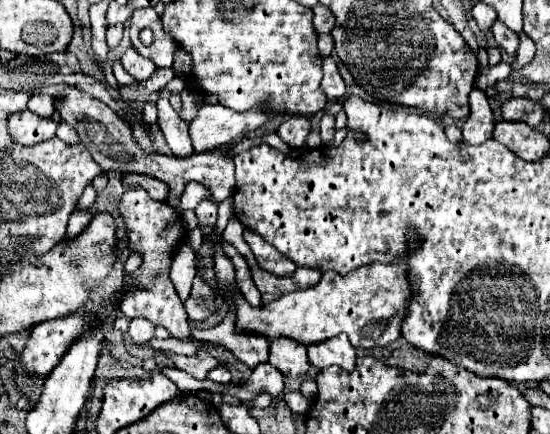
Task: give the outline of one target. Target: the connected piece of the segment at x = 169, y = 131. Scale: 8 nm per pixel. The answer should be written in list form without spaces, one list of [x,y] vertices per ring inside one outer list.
[[[177,76],[161,90],[161,96],[157,100],[157,110],[159,110],[159,120],[157,122],[159,122],[159,128],[163,130],[163,134],[167,138],[167,144],[169,144],[171,152],[177,158],[187,158],[193,152],[191,138],[189,138],[189,126],[187,126],[185,120],[179,118],[179,114],[169,104],[171,92],[181,92],[183,88],[185,88],[185,80]]]

